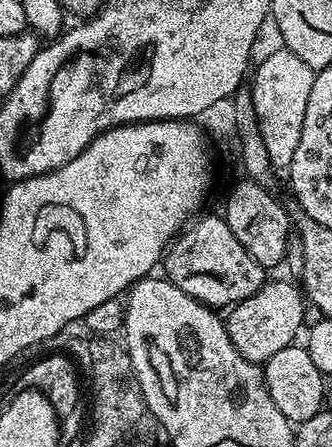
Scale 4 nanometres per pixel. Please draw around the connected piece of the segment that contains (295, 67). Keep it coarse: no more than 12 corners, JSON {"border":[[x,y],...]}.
{"border":[[285,48],[250,87],[271,165],[288,176],[315,71]]}

